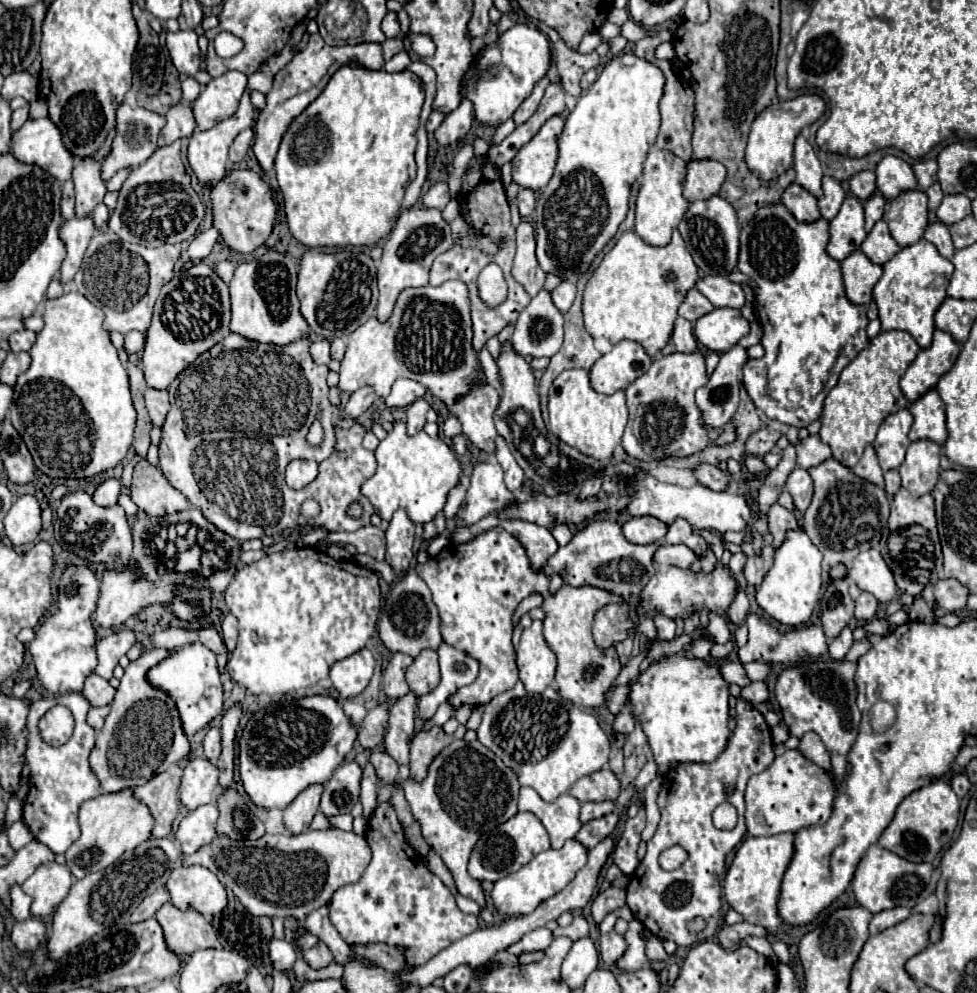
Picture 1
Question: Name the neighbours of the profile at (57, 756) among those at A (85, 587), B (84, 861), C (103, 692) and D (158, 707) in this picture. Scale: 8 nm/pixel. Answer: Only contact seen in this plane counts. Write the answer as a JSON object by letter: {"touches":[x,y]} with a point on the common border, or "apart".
{"A":{"touches":[63,693]},"B":{"touches":[78,822]},"C":{"touches":[86,700]},"D":{"touches":[89,765]}}

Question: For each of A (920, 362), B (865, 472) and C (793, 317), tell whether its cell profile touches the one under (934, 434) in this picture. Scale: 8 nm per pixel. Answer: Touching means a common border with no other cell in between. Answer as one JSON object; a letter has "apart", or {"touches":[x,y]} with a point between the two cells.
{"A":{"touches":[923,395]},"B":"apart","C":"apart"}

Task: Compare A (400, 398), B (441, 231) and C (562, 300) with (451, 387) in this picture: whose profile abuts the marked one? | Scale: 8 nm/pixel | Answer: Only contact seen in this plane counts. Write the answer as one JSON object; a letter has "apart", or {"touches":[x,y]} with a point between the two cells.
{"A":{"touches":[410,379]},"B":{"touches":[396,302]},"C":"apart"}

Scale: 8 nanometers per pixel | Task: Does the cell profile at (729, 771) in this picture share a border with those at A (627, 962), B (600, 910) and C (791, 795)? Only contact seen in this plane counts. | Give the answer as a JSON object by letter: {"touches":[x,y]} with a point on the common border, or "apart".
{"A":{"touches":[640,921]},"B":{"touches":[625,895]},"C":{"touches":[745,791]}}

